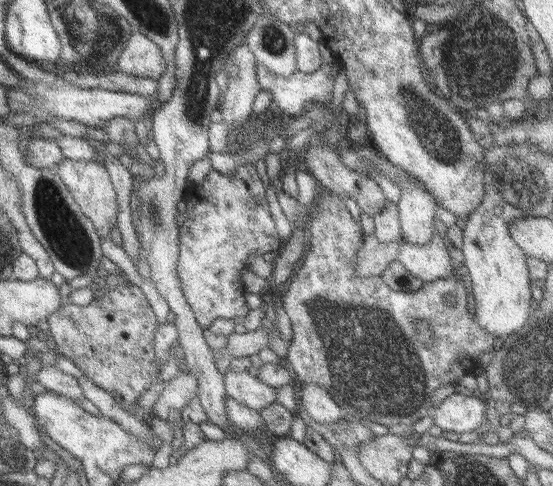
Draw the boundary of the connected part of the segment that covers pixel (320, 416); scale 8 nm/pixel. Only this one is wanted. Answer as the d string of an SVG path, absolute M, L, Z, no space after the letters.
M309 383L309 385L301 386L299 393L301 394L301 409L311 421L326 426L327 423L343 419L344 414L341 409L329 397L329 393L319 385Z

